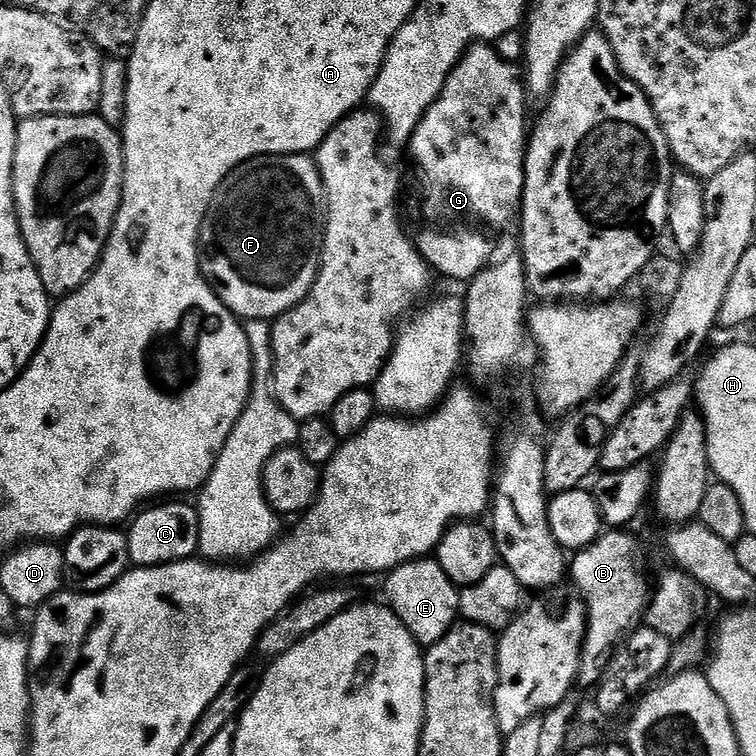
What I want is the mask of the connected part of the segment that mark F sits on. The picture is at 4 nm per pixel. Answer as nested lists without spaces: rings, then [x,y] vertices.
[[[311,155],[298,156],[260,156],[257,160],[248,160],[240,164],[220,183],[220,189],[214,194],[212,205],[204,216],[200,227],[200,270],[208,279],[216,297],[232,311],[241,321],[267,320],[275,321],[276,317],[289,312],[296,304],[301,304],[306,294],[314,286],[316,275],[320,272],[320,251],[324,249],[324,222],[326,219],[326,205],[324,203],[324,183],[320,172],[316,168],[315,159]]]

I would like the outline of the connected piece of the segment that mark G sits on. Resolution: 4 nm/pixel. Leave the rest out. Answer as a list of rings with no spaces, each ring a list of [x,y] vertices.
[[[481,42],[472,45],[464,57],[454,66],[454,70],[448,76],[440,96],[426,110],[426,114],[418,122],[410,141],[412,156],[416,159],[416,180],[420,183],[420,196],[424,199],[424,216],[428,219],[428,228],[420,233],[415,233],[414,243],[422,258],[428,263],[433,273],[449,276],[452,280],[464,280],[470,282],[478,273],[487,268],[497,259],[500,247],[508,235],[515,233],[518,228],[518,209],[524,198],[524,154],[526,151],[526,128],[524,132],[524,100],[526,101],[526,81],[521,69],[511,64],[496,52],[491,43]]]

